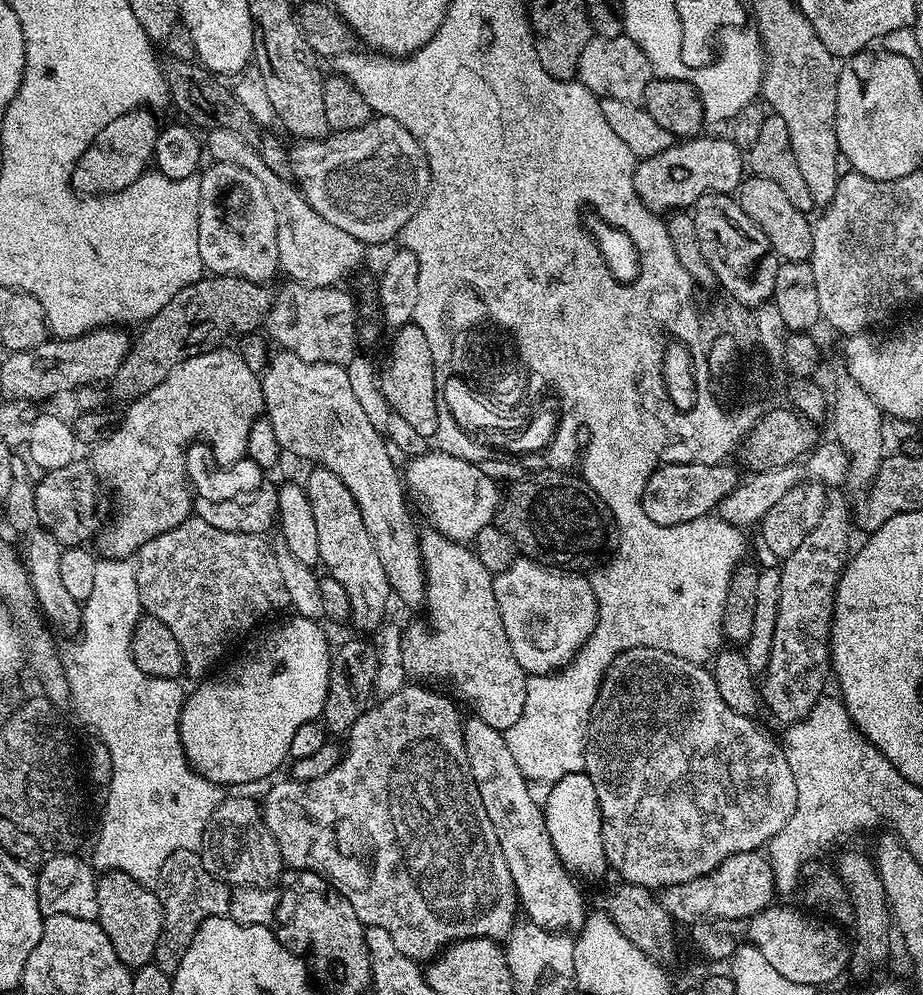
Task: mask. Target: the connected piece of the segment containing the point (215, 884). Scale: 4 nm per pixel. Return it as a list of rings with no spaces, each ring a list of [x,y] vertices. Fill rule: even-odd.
[[[183,848],[166,858],[160,871],[158,895],[164,907],[164,917],[154,962],[162,971],[171,974],[176,972],[182,963],[182,954],[190,950],[190,942],[194,942],[198,926],[202,926],[206,918],[228,915],[232,894],[229,885],[214,878],[214,874],[210,874],[202,866],[199,851]]]

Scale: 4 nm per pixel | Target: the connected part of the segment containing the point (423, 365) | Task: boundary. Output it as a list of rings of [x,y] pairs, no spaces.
[[[414,322],[404,324],[395,333],[388,361],[378,372],[380,389],[389,409],[398,414],[413,430],[418,430],[426,438],[435,437],[438,430],[438,385],[436,383],[436,363],[426,334]]]

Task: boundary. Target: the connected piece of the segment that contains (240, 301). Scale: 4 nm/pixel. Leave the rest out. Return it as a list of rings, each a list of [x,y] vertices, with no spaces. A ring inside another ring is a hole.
[[[208,274],[194,281],[139,329],[140,337],[131,341],[128,356],[111,378],[113,394],[123,402],[134,401],[154,390],[174,366],[203,352],[211,352],[223,345],[227,336],[241,338],[248,332],[257,331],[267,321],[273,295],[273,289],[268,286],[241,276]]]

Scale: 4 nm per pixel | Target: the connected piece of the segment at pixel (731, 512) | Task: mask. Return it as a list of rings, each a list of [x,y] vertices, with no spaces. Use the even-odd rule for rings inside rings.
[[[835,442],[817,443],[816,447],[809,451],[803,460],[790,462],[790,466],[782,466],[782,470],[766,470],[765,472],[753,472],[747,478],[741,479],[726,498],[718,506],[718,515],[721,520],[741,530],[759,525],[760,519],[770,510],[770,506],[782,498],[790,490],[807,485],[809,482],[819,482],[825,486],[840,486],[845,483],[848,475],[848,455],[844,448]]]

